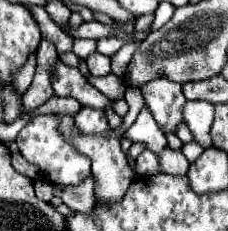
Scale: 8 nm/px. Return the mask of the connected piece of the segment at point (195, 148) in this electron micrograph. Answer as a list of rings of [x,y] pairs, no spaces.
[[[188,142],[182,146],[182,154],[188,158],[188,162],[198,160],[198,156],[202,156],[202,152],[204,152],[204,148],[198,142]]]

